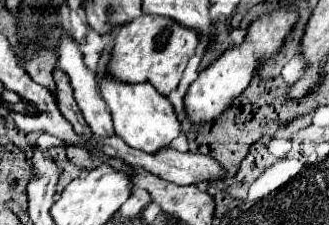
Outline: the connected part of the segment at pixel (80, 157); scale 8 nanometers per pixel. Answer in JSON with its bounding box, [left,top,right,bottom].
[66,146,94,168]

